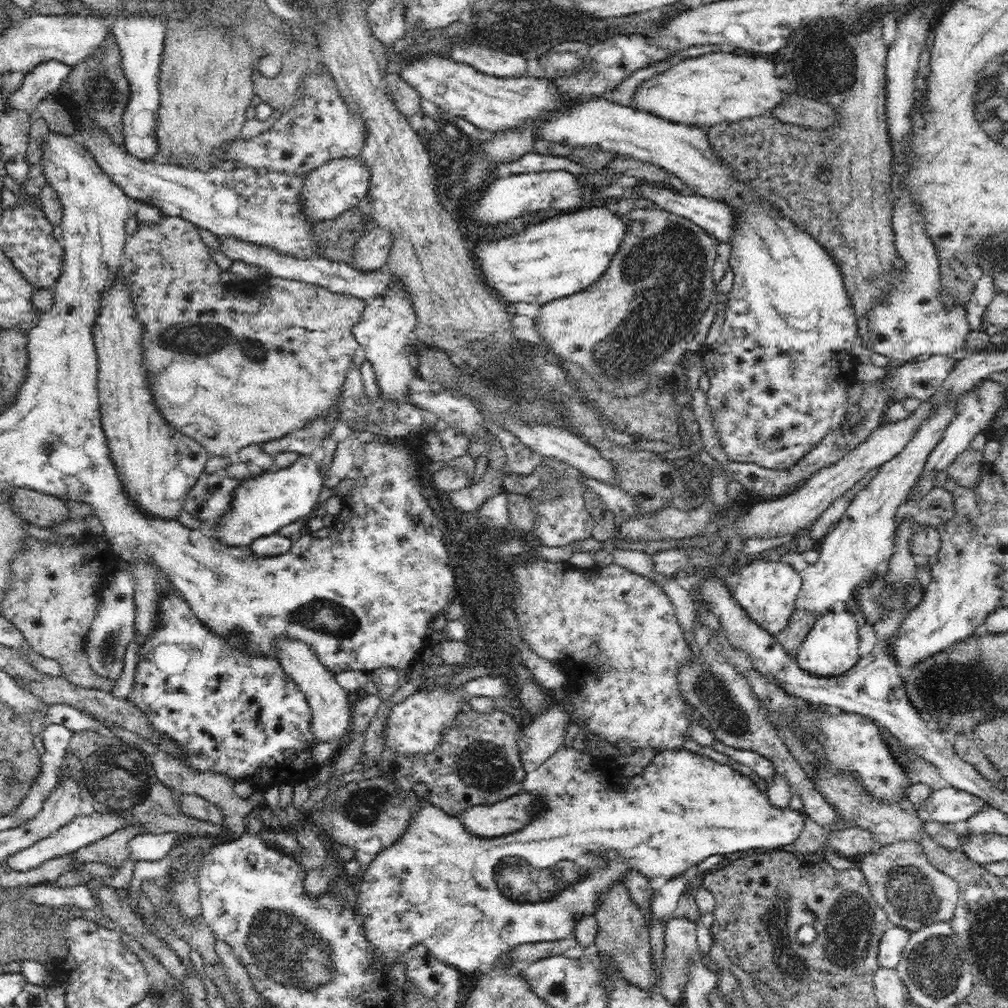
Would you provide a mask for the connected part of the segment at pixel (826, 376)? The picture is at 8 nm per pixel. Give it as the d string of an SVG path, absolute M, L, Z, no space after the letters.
M602 97L600 100L591 100L590 103L584 104L583 107L575 108L574 111L568 111L567 114L558 116L554 122L548 123L541 138L552 141L562 150L569 150L578 146L598 145L604 150L615 150L618 155L629 154L638 160L651 162L661 166L668 174L680 178L687 190L690 190L693 195L719 200L718 202L724 204L732 212L732 228L729 229L727 242L732 245L729 266L732 267L734 272L733 287L727 297L724 298L727 300L728 305L725 312L725 323L721 330L721 339L712 345L712 354L706 354L703 363L705 372L711 380L711 387L707 392L708 402L710 408L712 408L716 424L720 428L720 436L731 462L755 462L764 468L787 470L794 462L798 462L800 458L809 453L824 438L828 430L846 424L844 417L847 410L846 388L850 381L854 379L855 369L858 365L855 360L851 359L849 347L852 346L852 340L859 336L860 331L840 271L838 271L832 256L816 240L816 237L812 236L792 218L786 217L780 211L780 207L772 205L770 200L763 198L749 184L740 180L740 177L735 173L735 169L726 160L722 160L719 153L715 151L715 146L712 145L712 138L708 135L707 128L672 122L656 116L652 112L638 111L634 107L620 106L613 103L609 97Z

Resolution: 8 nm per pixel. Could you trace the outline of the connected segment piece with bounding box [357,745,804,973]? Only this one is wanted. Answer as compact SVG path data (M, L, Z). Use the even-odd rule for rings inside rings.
M572 746L559 748L544 764L536 770L526 773L522 782L522 791L536 795L540 804L534 818L531 818L524 826L516 831L503 836L494 838L479 838L465 832L460 821L454 815L444 812L442 808L436 806L430 800L423 800L411 790L408 778L399 770L394 768L382 770L377 778L384 780L388 784L402 803L408 807L408 824L401 836L388 845L388 848L380 850L375 855L374 860L369 864L368 870L363 878L361 890L357 896L359 907L358 914L363 920L365 937L373 950L379 950L381 956L388 962L394 964L400 960L405 952L410 948L424 945L436 959L447 965L453 966L464 973L471 973L478 970L484 964L495 965L504 952L518 944L526 943L560 943L572 939L573 944L575 932L579 930L579 924L586 918L592 918L600 912L603 904L606 903L607 896L618 886L623 886L630 879L630 876L642 875L648 880L651 878L666 878L667 882L679 879L682 875L694 875L698 871L698 866L714 854L730 854L736 851L746 851L755 849L774 849L786 844L792 844L802 831L804 817L802 812L795 811L786 807L780 809L774 807L768 801L768 797L760 791L754 781L748 776L748 772L734 763L721 764L710 756L696 754L690 750L681 748L666 748L658 751L646 768L640 774L628 778L621 773L621 768L614 765L610 760L597 759L588 750L580 751Z

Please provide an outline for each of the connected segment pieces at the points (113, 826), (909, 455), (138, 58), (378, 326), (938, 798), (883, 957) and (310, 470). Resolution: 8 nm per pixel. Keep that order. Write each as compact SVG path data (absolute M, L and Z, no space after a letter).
M92 813L90 815L76 815L68 824L65 824L58 830L54 832L52 836L36 842L28 848L19 850L14 854L11 854L6 858L8 866L11 870L16 872L28 872L29 870L38 868L43 862L52 859L58 854L64 854L64 852L76 852L79 848L83 846L92 844L101 838L108 837L113 834L119 827L118 819L114 815L98 813Z
M946 405L936 411L935 415L922 425L908 446L898 456L884 463L868 486L855 496L838 521L838 526L827 532L818 543L818 562L806 566L800 572L803 584L794 602L794 614L804 612L818 617L831 611L838 600L845 602L852 598L856 587L868 582L877 573L877 566L881 561L890 560L898 552L894 523L896 508L898 504L906 501L907 491L922 477L929 454L940 442L950 416L952 405Z
M136 16L124 17L117 21L111 21L111 30L114 32L117 44L120 45L121 52L121 70L129 84L128 103L125 104L124 112L120 116L121 131L124 138L123 150L126 155L136 159L138 163L152 163L155 156L160 154L160 141L158 137L159 110L162 98L162 89L160 89L161 80L161 54L162 40L164 40L164 23L156 16Z
M390 272L388 285L378 292L371 304L367 304L360 322L355 326L355 335L359 344L365 347L367 360L374 365L381 396L394 397L407 402L406 390L413 379L413 348L418 343L415 328L417 314L410 288L403 276Z
M948 786L933 791L918 809L923 820L933 818L962 826L976 815L983 814L988 807L991 807L991 804L988 804L984 797Z
M889 924L878 944L879 965L882 968L896 969L910 937L911 932L907 928Z
M299 456L289 467L261 472L240 479L232 490L228 510L204 530L212 540L230 547L249 549L256 540L277 533L280 528L298 520L306 520L317 508L324 478L319 467L306 456Z

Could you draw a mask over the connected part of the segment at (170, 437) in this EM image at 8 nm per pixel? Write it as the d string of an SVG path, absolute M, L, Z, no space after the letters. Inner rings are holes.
M122 275L103 300L103 310L95 324L99 367L97 391L100 424L108 445L108 456L116 469L116 480L128 506L146 519L164 521L180 518L188 493L204 472L210 454L193 438L168 427L154 407L144 384L140 363L140 323L136 322L128 291L121 286Z

